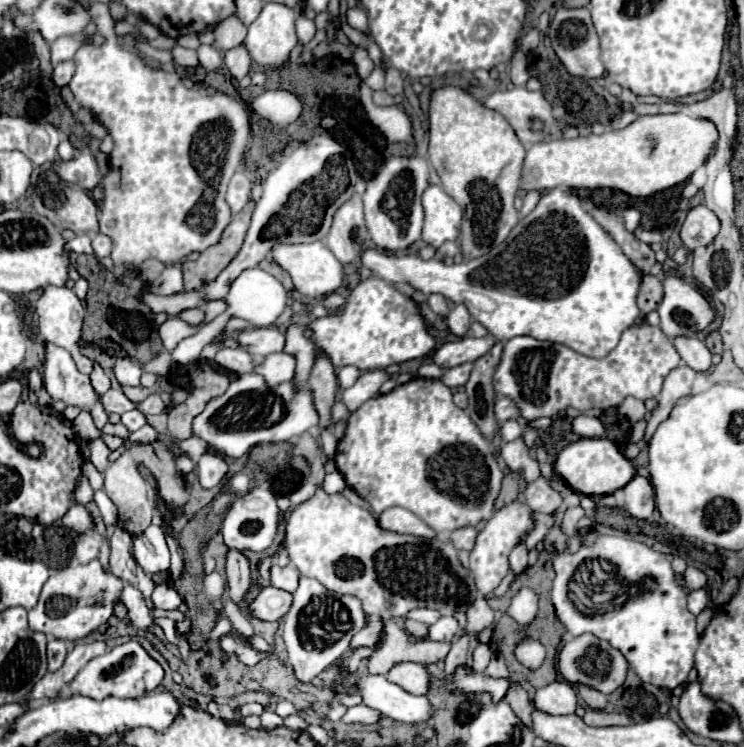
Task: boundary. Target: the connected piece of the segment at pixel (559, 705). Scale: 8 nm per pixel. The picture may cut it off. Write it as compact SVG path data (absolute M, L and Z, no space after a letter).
M554 681L534 693L534 709L546 715L570 715L576 711L574 687L566 681Z

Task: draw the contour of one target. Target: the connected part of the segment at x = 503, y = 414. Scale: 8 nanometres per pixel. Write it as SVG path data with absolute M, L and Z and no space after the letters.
M500 397L496 401L496 419L502 423L502 421L508 421L508 419L516 419L520 415L516 403L510 399L510 397Z

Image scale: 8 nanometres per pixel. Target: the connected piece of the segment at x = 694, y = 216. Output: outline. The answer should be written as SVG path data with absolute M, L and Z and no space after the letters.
M698 205L688 211L686 221L680 229L680 239L688 251L694 251L700 245L704 247L710 245L718 231L720 231L718 217L706 205Z

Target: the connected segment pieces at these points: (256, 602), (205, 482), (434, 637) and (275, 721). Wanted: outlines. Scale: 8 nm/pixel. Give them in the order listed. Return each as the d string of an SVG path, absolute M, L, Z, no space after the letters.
M264 587L252 601L246 603L246 611L254 619L280 621L290 607L292 593L278 591L276 587Z
M208 451L200 457L200 461L196 463L196 475L198 475L198 481L202 487L210 489L210 487L216 487L218 483L222 483L222 479L226 477L228 473L228 465L224 461L224 457Z
M442 615L434 625L428 627L428 639L430 641L450 641L458 631L458 621L450 615Z
M266 711L266 713L262 713L260 717L266 717L266 719L262 719L263 729L272 730L276 727L283 726L283 719L276 715L274 711Z

